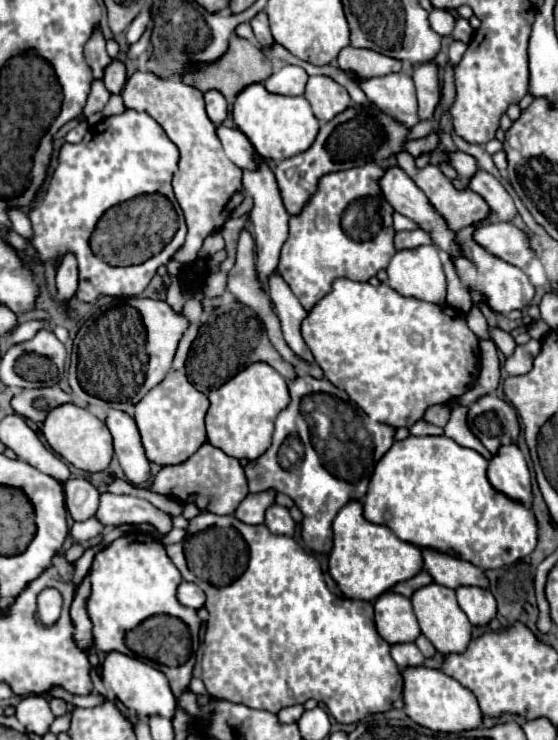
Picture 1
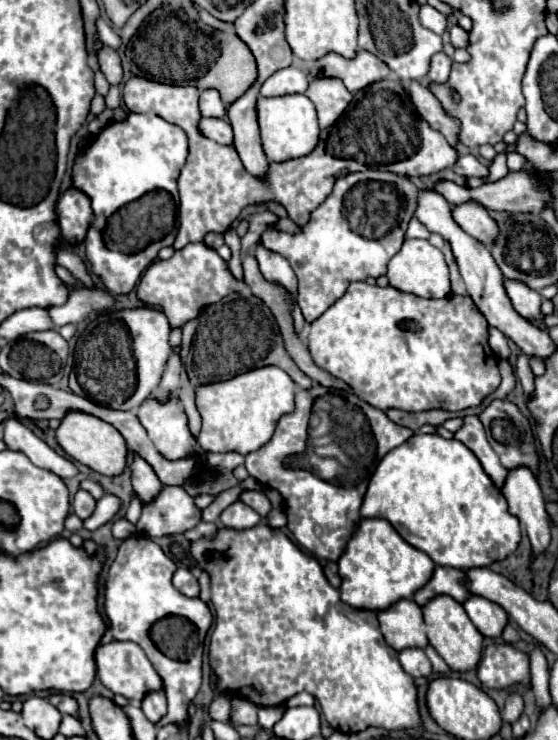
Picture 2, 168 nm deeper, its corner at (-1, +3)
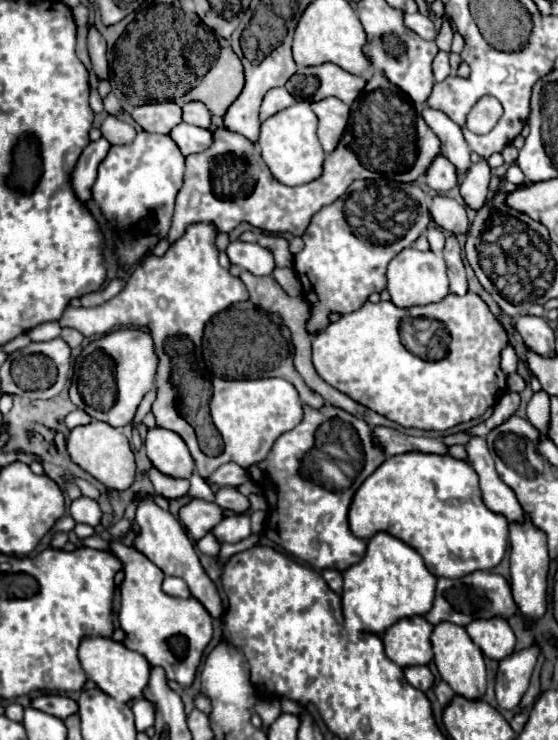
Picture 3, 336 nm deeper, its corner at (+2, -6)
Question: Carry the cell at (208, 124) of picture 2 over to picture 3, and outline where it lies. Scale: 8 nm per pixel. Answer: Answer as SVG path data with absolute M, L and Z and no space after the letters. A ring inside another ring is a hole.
M177 124L171 132L169 132L171 140L177 144L177 148L181 150L183 156L195 154L195 152L203 152L205 148L209 148L209 144L213 142L213 134L211 130L205 128L193 128L191 124Z

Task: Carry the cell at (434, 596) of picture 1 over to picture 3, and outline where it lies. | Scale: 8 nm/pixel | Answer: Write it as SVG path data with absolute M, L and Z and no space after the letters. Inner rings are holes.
M441 622L439 626L435 626L431 642L433 642L433 652L435 652L433 660L439 670L441 680L445 680L453 688L455 694L459 694L467 700L481 700L485 694L485 688L487 688L485 662L483 662L481 650L473 644L473 640L465 632L465 628L449 624L449 622Z

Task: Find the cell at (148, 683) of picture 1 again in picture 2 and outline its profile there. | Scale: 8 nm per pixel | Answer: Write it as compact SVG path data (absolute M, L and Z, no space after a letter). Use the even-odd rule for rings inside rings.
M112 641L108 645L100 645L94 653L96 669L100 681L112 691L113 694L124 695L130 703L140 703L148 693L162 689L162 679L154 665L148 661L144 651L130 641Z

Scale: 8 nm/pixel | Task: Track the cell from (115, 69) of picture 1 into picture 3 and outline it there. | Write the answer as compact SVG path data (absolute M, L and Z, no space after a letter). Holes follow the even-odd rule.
M95 26L89 28L87 48L89 48L89 56L93 62L95 74L99 78L107 78L109 76L109 64L107 64L107 56L105 56L105 38L99 34L99 30Z

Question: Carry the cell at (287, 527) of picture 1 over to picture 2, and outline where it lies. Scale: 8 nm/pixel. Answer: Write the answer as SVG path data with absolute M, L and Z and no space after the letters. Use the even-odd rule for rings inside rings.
M244 491L240 501L244 501L246 505L250 505L256 513L260 513L264 519L270 515L272 511L272 505L268 501L268 497L262 493L262 491Z

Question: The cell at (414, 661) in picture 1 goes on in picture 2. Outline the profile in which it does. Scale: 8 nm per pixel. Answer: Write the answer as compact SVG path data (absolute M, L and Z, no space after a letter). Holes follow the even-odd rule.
M410 647L400 651L402 669L412 677L432 677L432 665L424 653L424 649Z

